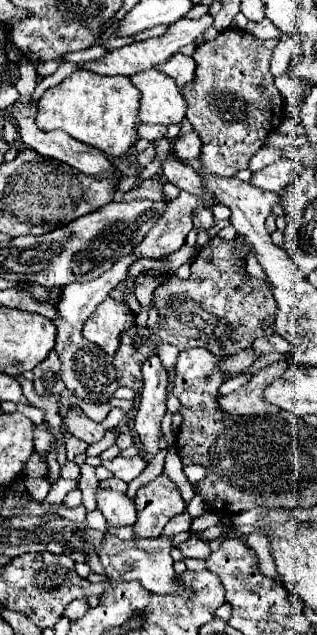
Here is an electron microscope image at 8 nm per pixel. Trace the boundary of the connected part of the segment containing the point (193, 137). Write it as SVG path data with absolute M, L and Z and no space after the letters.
M188 132L184 136L180 136L176 142L174 142L174 154L180 158L180 160L192 160L192 158L198 158L200 156L200 148L202 148L202 142L198 138L196 132Z

